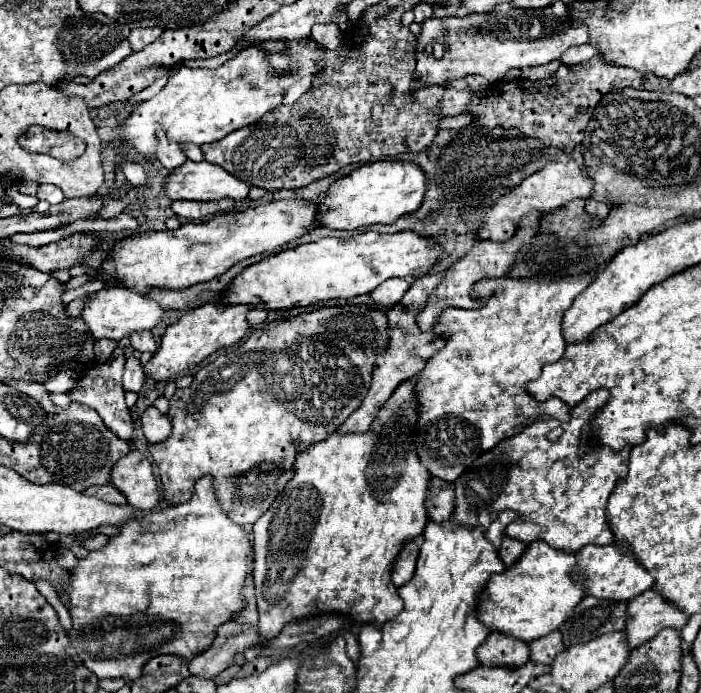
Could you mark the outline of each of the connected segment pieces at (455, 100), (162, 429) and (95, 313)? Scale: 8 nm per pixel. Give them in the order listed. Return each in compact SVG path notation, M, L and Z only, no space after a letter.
M446 88L442 100L440 100L440 110L438 116L446 118L446 116L458 116L466 104L470 104L470 90L466 92L458 92L454 88Z
M150 406L142 414L142 432L148 442L162 442L170 436L172 424L166 414L162 414L154 406Z
M108 286L96 292L92 298L84 302L82 308L82 322L88 326L90 334L100 340L100 338L112 338L112 340L122 340L124 336L130 336L132 332L142 332L142 330L154 330L158 322L178 318L180 312L164 312L158 304L154 304L152 298L142 296L134 290L128 290L124 286Z

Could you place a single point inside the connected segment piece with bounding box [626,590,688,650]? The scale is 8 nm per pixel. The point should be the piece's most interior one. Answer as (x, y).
(647, 614)

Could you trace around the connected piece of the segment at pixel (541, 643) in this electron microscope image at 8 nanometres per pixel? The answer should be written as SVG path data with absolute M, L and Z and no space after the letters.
M552 632L544 638L538 638L528 644L530 646L530 660L540 662L540 664L552 664L554 656L564 650L562 636L558 632Z

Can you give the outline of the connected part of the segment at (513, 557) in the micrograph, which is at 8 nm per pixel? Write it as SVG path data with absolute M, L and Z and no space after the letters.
M502 536L502 544L500 544L498 554L500 554L500 558L502 558L502 562L506 566L512 566L522 556L524 550L526 550L524 542L518 542L518 540L512 540L508 536Z

